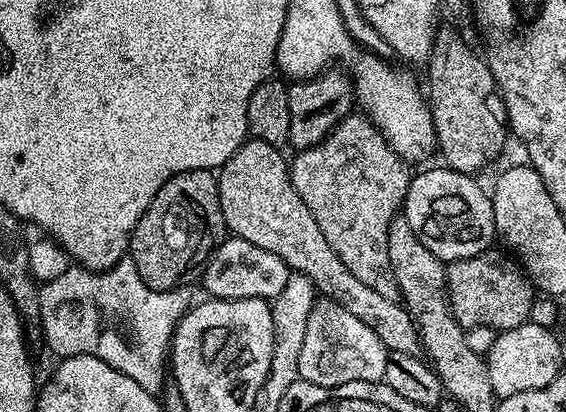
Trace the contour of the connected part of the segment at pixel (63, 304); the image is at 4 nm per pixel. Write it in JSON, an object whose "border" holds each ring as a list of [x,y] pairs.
{"border":[[[130,258],[119,260],[113,268],[107,268],[104,272],[69,266],[66,274],[58,274],[58,278],[45,280],[39,285],[38,324],[39,327],[44,327],[44,340],[56,358],[78,354],[102,358],[106,366],[114,366],[114,370],[134,378],[134,382],[138,382],[142,390],[160,394],[166,388],[164,371],[167,368],[169,371],[170,368],[170,347],[176,333],[176,324],[194,304],[192,290],[191,287],[181,286],[159,292],[146,286],[146,282],[142,282],[142,274],[138,274],[138,266],[134,266]]]}

